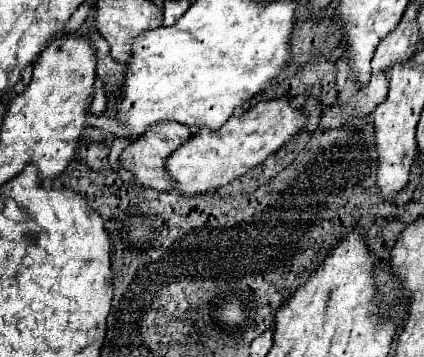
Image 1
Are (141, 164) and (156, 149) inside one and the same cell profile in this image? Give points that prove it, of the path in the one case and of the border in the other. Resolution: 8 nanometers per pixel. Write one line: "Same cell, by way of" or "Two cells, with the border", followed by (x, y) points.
Same cell, by way of (144, 154)

